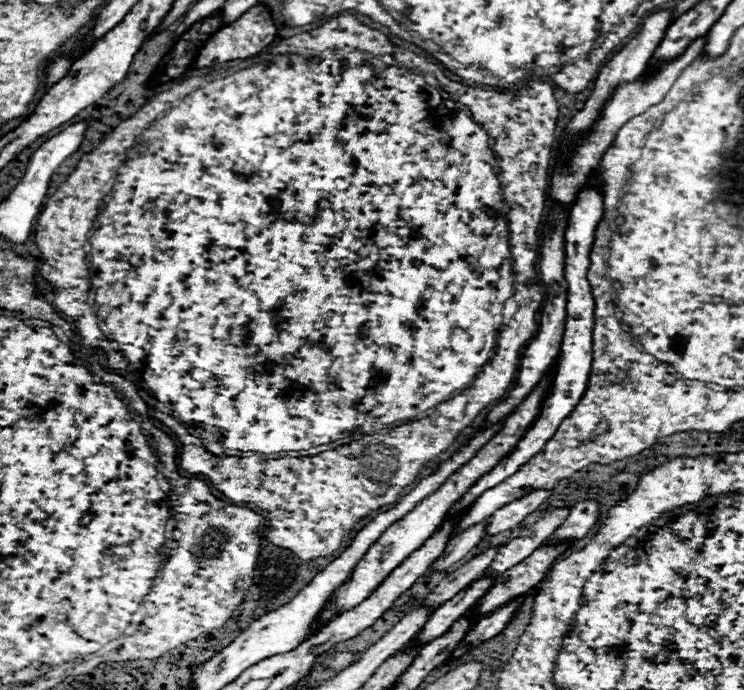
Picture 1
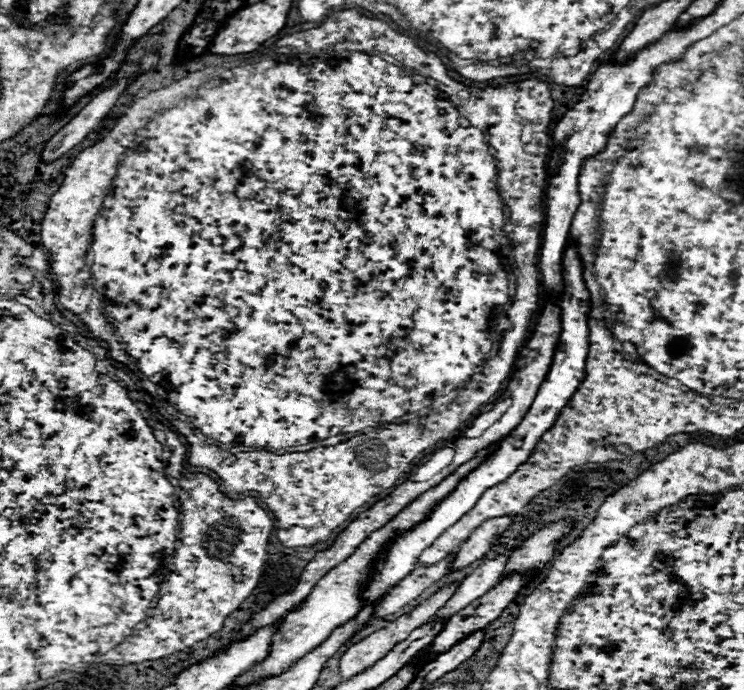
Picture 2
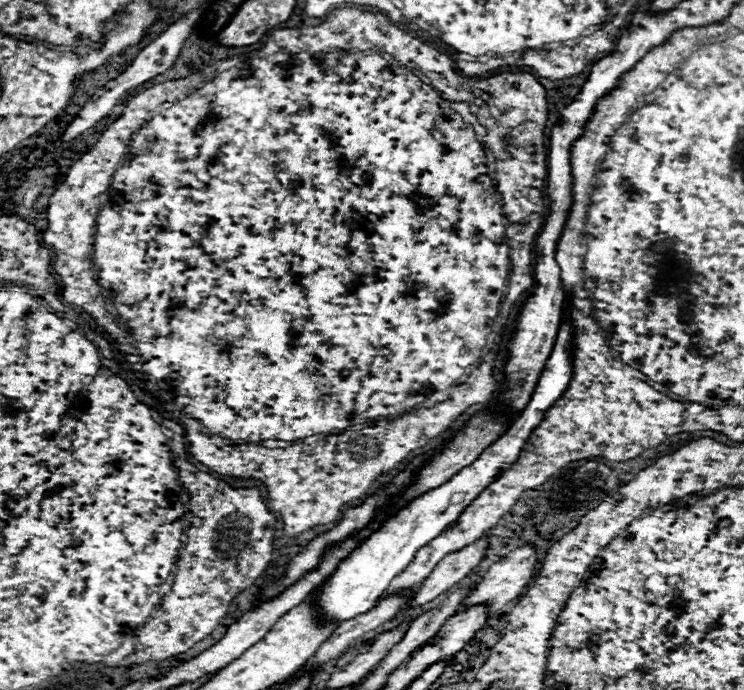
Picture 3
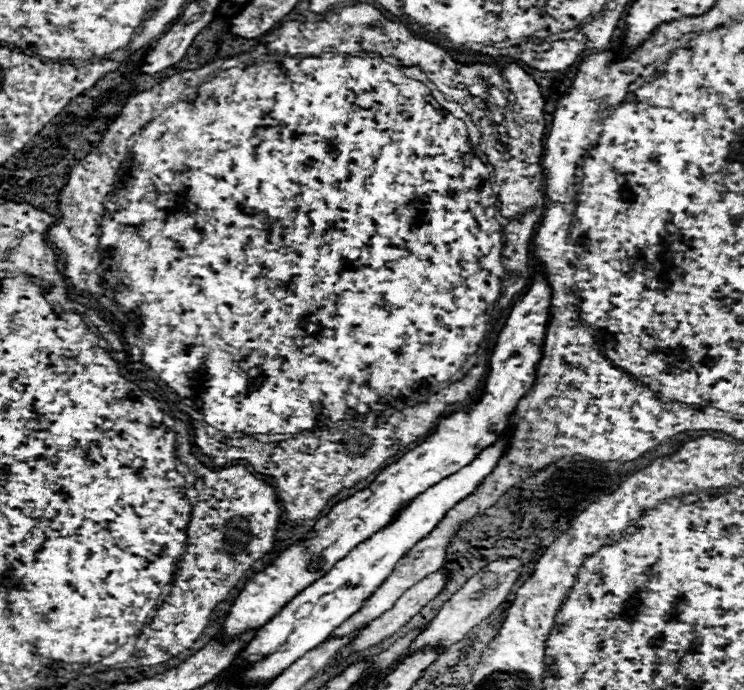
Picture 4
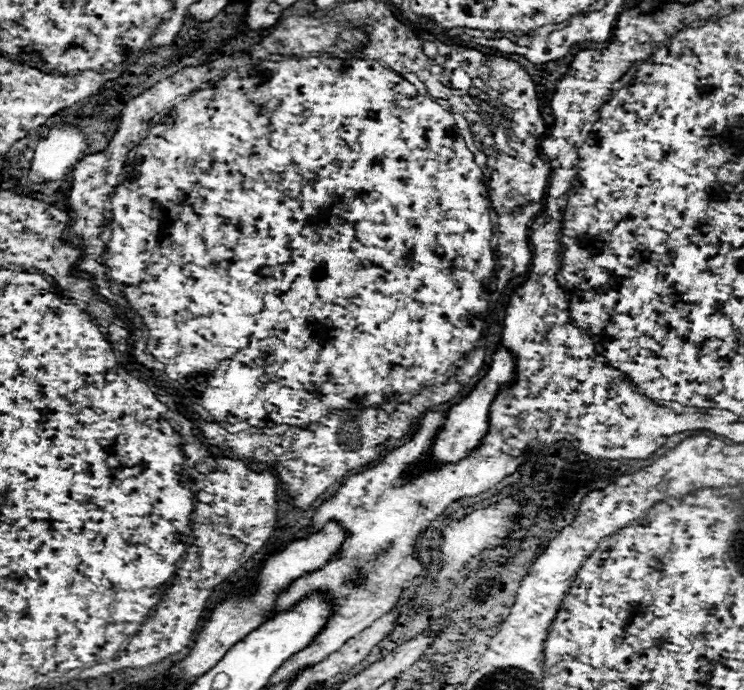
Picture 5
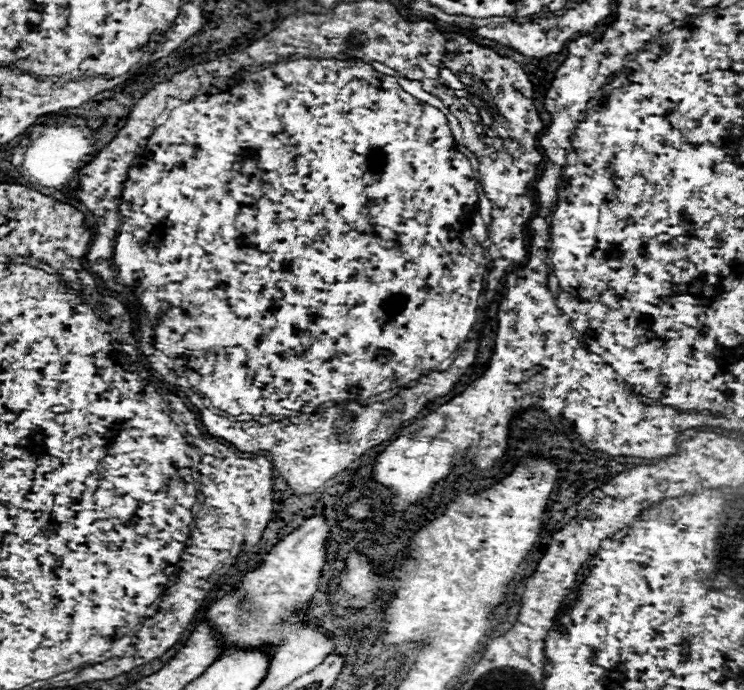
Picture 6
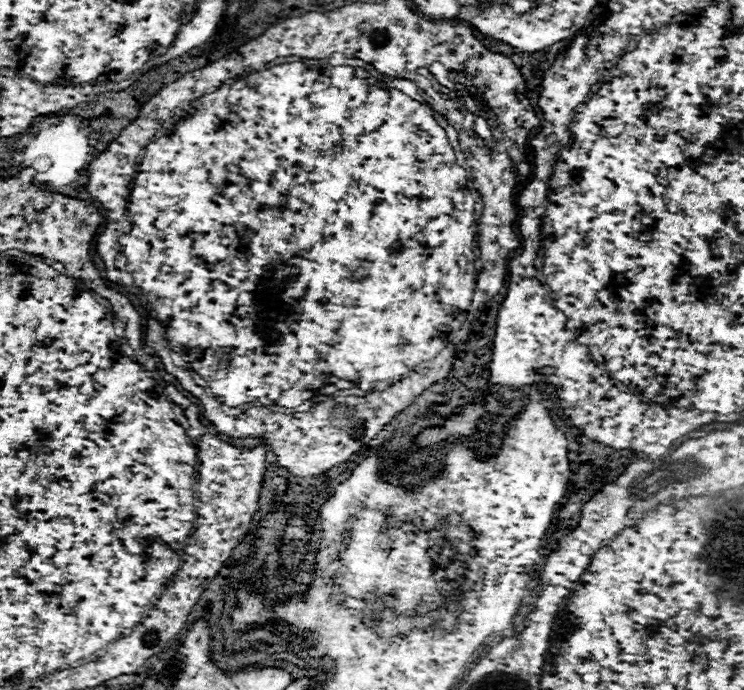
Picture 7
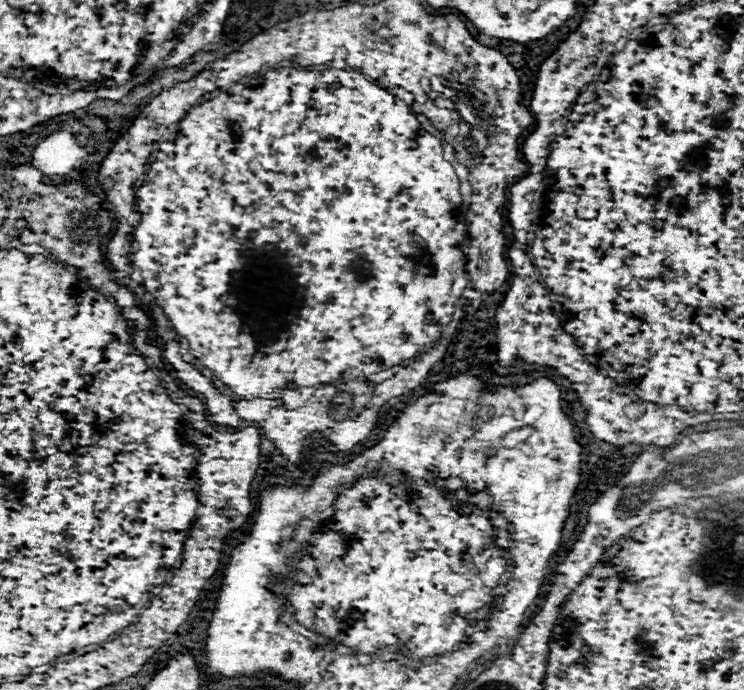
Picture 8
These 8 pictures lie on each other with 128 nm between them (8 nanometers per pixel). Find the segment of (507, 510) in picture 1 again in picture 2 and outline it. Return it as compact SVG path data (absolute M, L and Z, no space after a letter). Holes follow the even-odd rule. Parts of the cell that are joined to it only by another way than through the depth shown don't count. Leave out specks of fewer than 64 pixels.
M502 516L502 518L486 520L486 524L478 526L470 534L470 540L466 540L464 544L460 544L456 556L454 556L452 564L450 564L450 572L462 570L462 568L470 566L472 562L482 560L482 556L488 554L488 550L496 544L496 540L510 526L510 522L512 522L512 516Z

